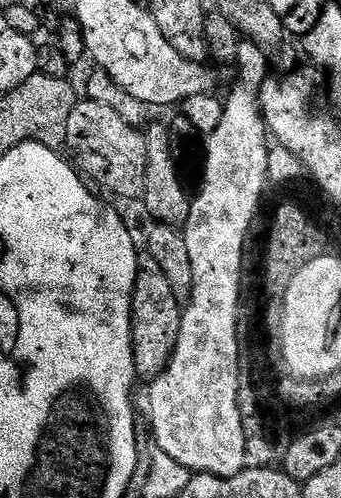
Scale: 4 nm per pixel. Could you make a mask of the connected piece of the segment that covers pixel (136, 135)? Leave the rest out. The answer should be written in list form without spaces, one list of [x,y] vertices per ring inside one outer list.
[[[78,101],[75,109],[71,109],[71,117],[67,117],[65,147],[74,155],[72,158],[76,166],[90,180],[93,178],[99,186],[106,187],[111,194],[118,195],[121,199],[144,196],[147,141],[144,134],[127,121],[123,121],[123,117],[115,113],[115,109],[102,103]]]

